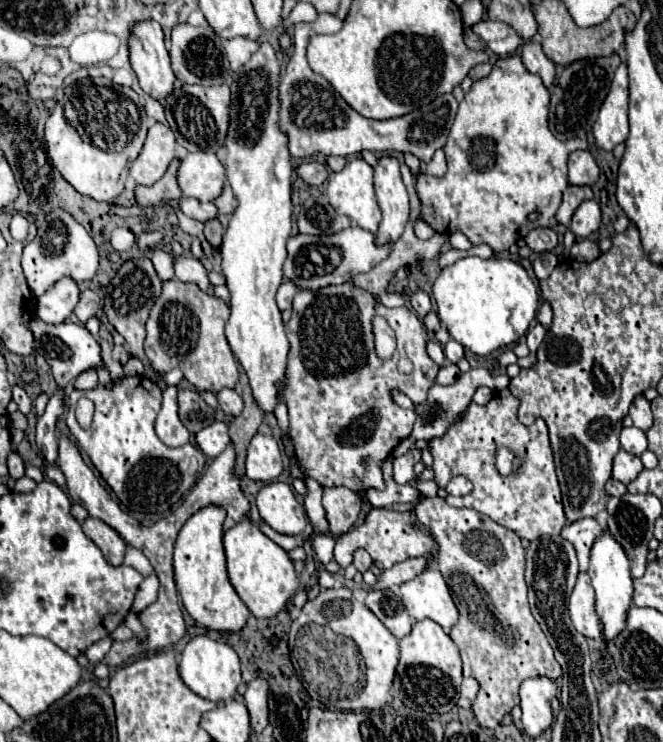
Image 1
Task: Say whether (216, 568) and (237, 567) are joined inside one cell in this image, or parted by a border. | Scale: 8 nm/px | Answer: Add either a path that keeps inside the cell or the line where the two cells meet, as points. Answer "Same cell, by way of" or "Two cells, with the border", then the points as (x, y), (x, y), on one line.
Two cells, with the border (225, 531), (223, 543), (227, 558), (228, 576), (232, 586), (234, 586), (234, 590), (242, 599), (242, 602), (246, 604), (251, 615)

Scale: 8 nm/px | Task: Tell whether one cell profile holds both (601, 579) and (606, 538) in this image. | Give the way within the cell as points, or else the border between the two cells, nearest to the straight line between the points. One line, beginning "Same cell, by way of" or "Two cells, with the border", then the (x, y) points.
Same cell, by way of (605, 559)

